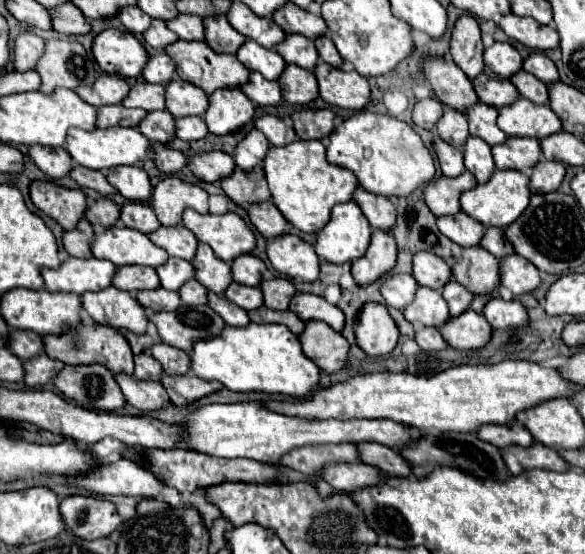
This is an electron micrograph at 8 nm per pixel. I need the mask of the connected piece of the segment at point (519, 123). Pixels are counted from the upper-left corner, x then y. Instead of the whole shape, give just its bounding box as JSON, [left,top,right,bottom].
[497,98,561,140]

